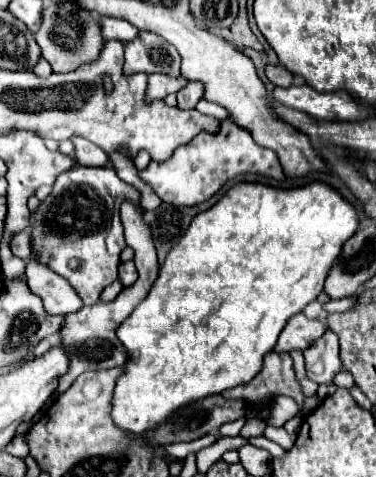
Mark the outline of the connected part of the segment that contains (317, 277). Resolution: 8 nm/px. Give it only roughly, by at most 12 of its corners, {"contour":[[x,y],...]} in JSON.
{"contour":[[237,182],[117,328],[115,424],[247,384],[355,206]]}

